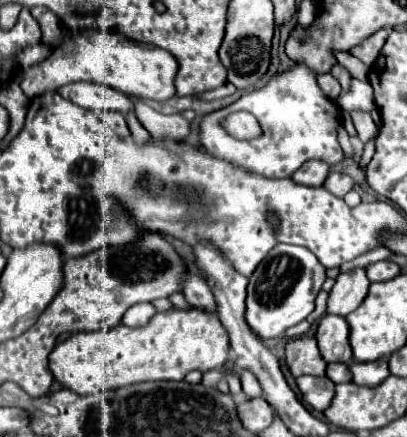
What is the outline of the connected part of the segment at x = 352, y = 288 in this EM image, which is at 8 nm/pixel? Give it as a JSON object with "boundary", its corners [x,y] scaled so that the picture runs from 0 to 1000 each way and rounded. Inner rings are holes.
{"boundary":[[[872,613],[862,622],[833,627],[823,654],[808,668],[803,719],[853,723],[862,719],[902,677],[907,641],[897,632],[897,613]]]}

